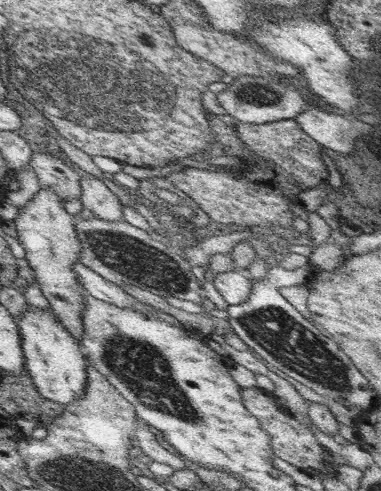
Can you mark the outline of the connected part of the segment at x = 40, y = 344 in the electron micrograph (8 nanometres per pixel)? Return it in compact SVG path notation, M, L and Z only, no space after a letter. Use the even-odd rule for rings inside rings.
M29 306L22 316L16 317L21 333L22 351L26 361L28 376L35 382L38 392L63 407L80 400L86 390L87 358L78 343L53 316L53 311L40 311Z

